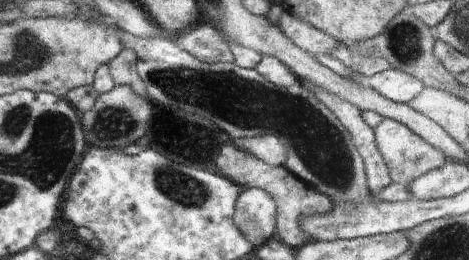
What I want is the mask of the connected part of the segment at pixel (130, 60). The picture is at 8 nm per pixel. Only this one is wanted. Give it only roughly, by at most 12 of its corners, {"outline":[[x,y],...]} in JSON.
{"outline":[[125,47],[107,63],[113,83],[147,100],[137,55]]}

